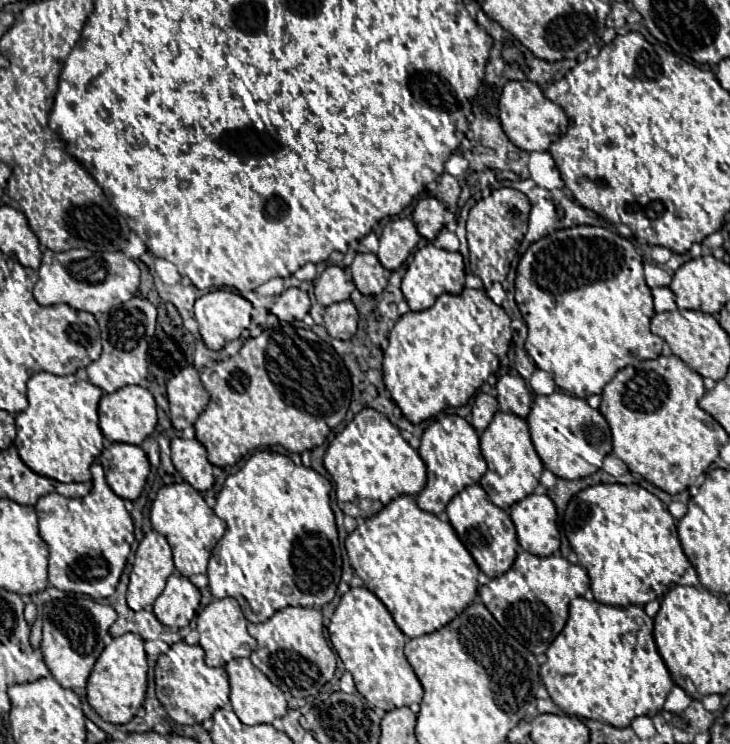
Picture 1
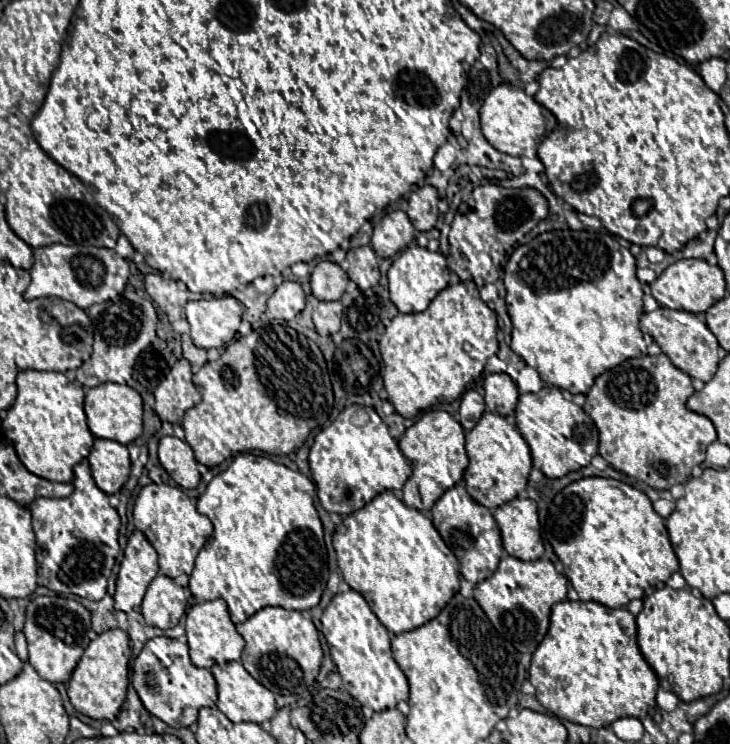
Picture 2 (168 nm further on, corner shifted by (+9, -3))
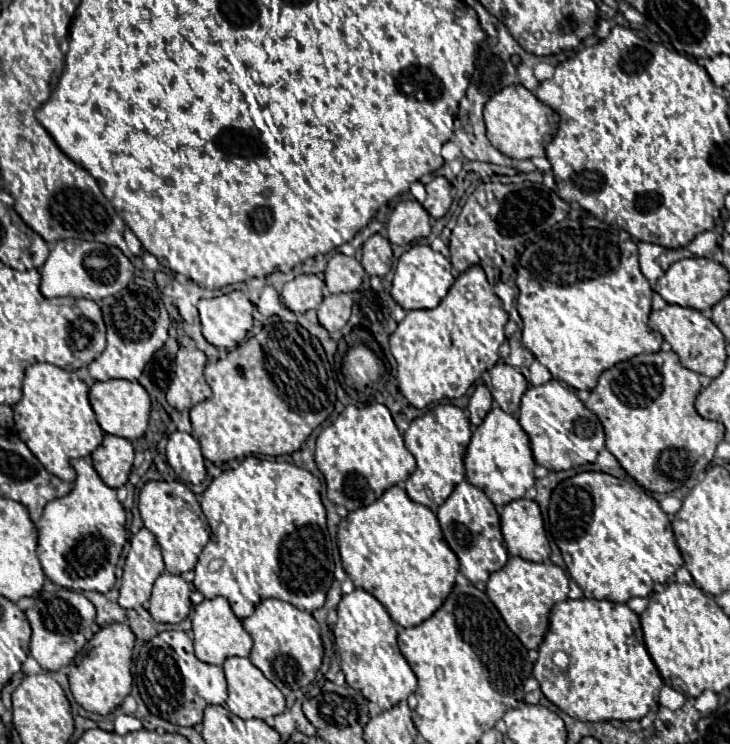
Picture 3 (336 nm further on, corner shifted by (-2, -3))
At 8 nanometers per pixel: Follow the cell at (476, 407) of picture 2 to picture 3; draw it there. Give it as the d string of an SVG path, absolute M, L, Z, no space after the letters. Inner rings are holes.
M477 385L473 397L469 399L469 407L467 407L467 411L469 411L469 421L471 421L475 427L481 425L481 421L485 419L485 415L487 415L489 409L491 409L491 403L493 403L493 397L491 397L489 389L487 389L485 385Z

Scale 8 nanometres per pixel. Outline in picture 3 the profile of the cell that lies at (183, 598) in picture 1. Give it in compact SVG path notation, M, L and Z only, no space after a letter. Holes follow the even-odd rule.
M163 573L153 585L149 613L157 623L179 623L191 611L191 587L181 575Z

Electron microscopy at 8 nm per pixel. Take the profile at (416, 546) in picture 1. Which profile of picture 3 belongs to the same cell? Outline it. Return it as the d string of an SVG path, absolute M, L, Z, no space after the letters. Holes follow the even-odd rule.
M395 485L375 503L351 511L339 523L339 553L355 587L379 599L401 627L415 627L431 617L449 597L459 573L459 559L447 545L437 515L413 503L405 489Z

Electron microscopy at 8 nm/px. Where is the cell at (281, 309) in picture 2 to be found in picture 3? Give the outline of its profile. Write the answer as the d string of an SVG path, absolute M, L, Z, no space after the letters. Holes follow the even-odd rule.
M303 273L283 287L281 301L293 313L305 313L309 309L315 309L319 301L323 301L321 289L323 289L323 281L319 277Z

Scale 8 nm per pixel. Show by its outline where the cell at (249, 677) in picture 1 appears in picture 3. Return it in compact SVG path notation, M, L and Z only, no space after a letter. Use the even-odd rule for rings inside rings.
M229 657L223 663L223 671L227 677L227 685L229 685L229 699L227 699L227 707L241 719L267 719L267 717L275 717L281 715L285 711L285 697L283 693L245 657Z

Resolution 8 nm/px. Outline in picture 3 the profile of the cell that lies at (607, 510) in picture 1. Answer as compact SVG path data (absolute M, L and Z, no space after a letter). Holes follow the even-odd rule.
M583 471L583 473L577 473L575 477L563 481L551 495L551 505L549 505L549 533L551 537L555 539L557 547L561 549L561 555L563 555L563 561L567 565L567 571L569 575L575 579L575 583L583 589L585 597L591 597L591 599L607 599L607 601L615 601L615 603L627 603L631 597L647 597L651 591L653 591L653 585L655 583L661 583L661 585L667 585L669 581L675 579L675 573L679 567L683 567L683 557L681 557L681 551L675 543L675 537L673 537L673 529L671 529L671 521L667 517L667 513L663 513L663 509L659 507L659 503L645 493L645 489L641 489L639 485L633 485L629 481L623 481L623 479L617 479L613 475L607 475L607 473L599 473L599 471Z

